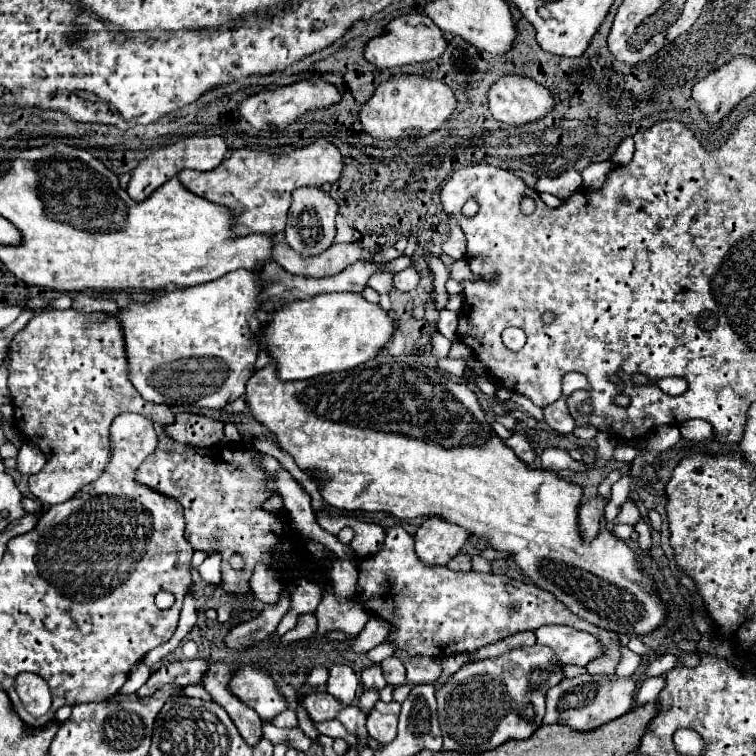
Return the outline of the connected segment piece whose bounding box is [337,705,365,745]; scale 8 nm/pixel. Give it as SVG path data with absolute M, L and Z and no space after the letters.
M349 705L349 707L343 707L339 713L337 713L337 719L349 729L353 731L357 737L359 737L359 745L365 745L365 715L355 707L355 705Z

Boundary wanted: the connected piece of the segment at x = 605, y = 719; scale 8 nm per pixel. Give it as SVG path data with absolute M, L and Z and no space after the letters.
M579 675L571 679L563 679L559 685L549 689L547 693L547 713L545 713L545 725L567 725L575 731L593 731L621 715L625 715L633 707L637 683L633 677L601 677L601 675Z

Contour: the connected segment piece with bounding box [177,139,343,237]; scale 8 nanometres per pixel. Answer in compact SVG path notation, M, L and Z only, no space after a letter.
M317 139L313 145L303 147L303 149L295 149L291 151L291 155L271 155L267 151L249 151L249 149L237 149L231 153L229 159L225 159L217 169L213 171L191 171L185 169L181 171L177 177L179 181L193 193L197 193L199 197L205 197L213 203L221 203L225 207L229 207L233 211L233 231L237 237L249 235L249 233L281 233L285 229L285 219L287 219L287 211L291 205L291 191L301 187L301 185L315 185L321 187L323 183L335 183L341 175L343 169L343 159L341 153L335 145L331 145L327 139Z

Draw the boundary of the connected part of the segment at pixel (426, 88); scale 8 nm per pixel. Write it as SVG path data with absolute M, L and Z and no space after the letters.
M401 75L393 77L391 81L379 85L369 99L369 103L363 105L359 119L363 125L363 131L379 141L385 139L403 139L403 137L425 137L445 125L445 121L451 117L451 113L457 107L457 99L453 91L431 77L419 77L419 75Z

